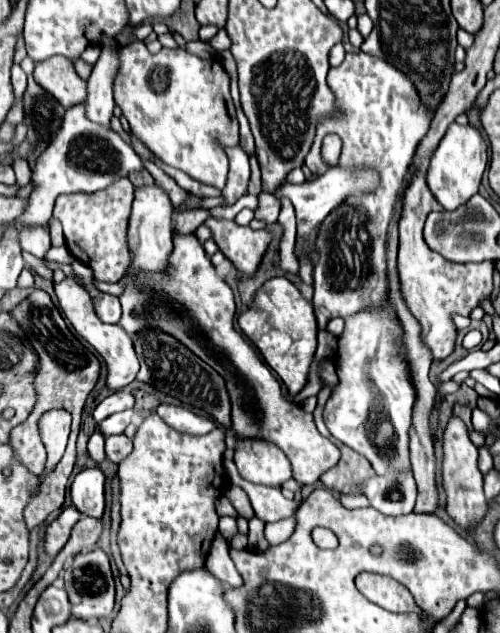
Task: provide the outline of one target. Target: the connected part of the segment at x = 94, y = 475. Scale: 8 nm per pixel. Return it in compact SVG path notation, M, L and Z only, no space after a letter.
M98 467L80 471L70 487L72 505L94 519L100 519L104 513L104 473Z

